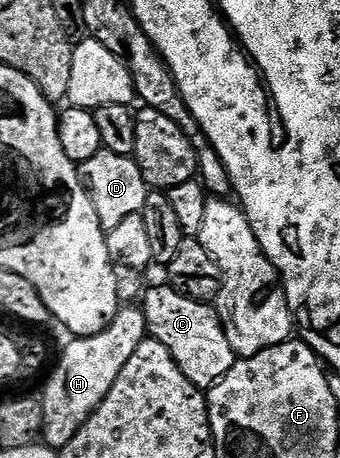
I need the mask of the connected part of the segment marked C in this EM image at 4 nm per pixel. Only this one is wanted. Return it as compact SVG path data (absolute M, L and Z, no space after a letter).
M172 285L164 286L150 286L143 296L148 334L167 345L171 357L175 357L187 381L202 389L213 387L220 379L227 377L227 373L231 373L239 358L231 349L231 341L227 341L220 314L210 304L187 297Z

